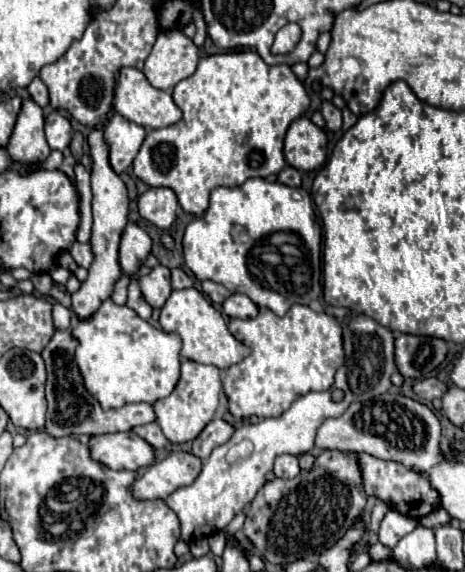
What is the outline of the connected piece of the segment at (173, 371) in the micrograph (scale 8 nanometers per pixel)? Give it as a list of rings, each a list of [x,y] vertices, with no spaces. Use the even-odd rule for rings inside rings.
[[[106,299],[102,307],[86,321],[78,321],[72,335],[80,341],[76,361],[86,389],[104,409],[126,403],[156,403],[168,397],[180,379],[180,337],[156,329],[140,319],[130,307],[120,307]]]

